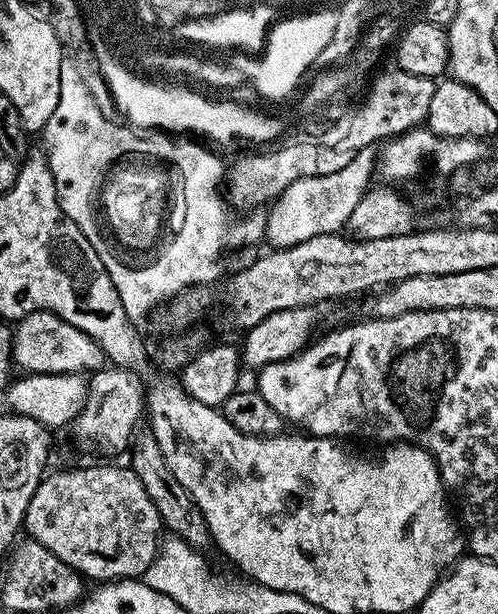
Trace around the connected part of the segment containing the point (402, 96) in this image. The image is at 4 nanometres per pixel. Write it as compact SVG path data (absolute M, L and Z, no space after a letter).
M395 67L379 73L375 74L377 77L373 79L364 102L345 121L335 122L327 144L329 166L339 167L360 149L373 148L377 144L375 141L387 142L427 122L430 99L434 96L437 82L426 75L410 75L410 71Z

